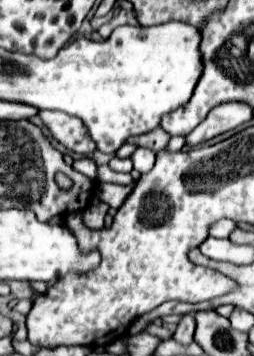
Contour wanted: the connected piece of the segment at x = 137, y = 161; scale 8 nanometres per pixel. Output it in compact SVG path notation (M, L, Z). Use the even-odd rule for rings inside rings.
M138 147L134 153L132 153L132 163L134 163L134 169L138 169L140 173L146 173L152 169L154 165L154 151L150 149L144 149L144 147Z

